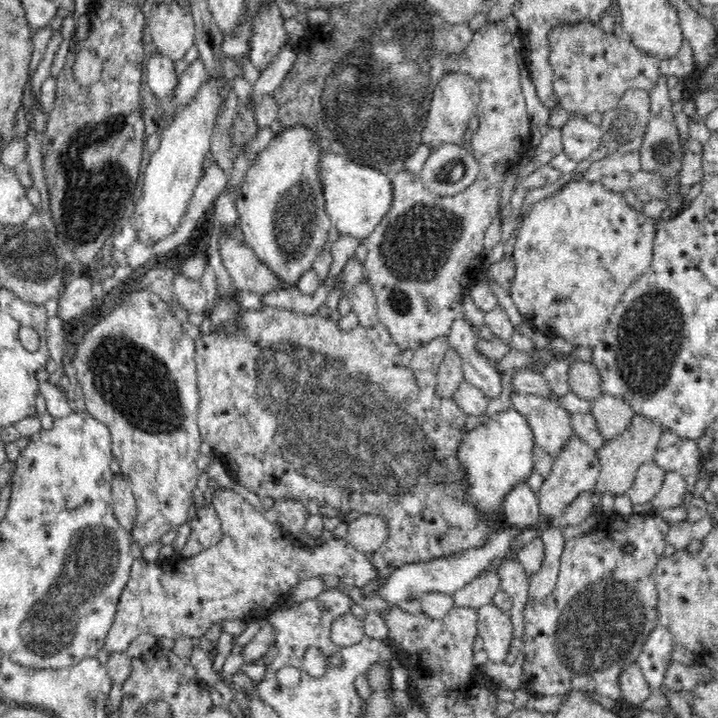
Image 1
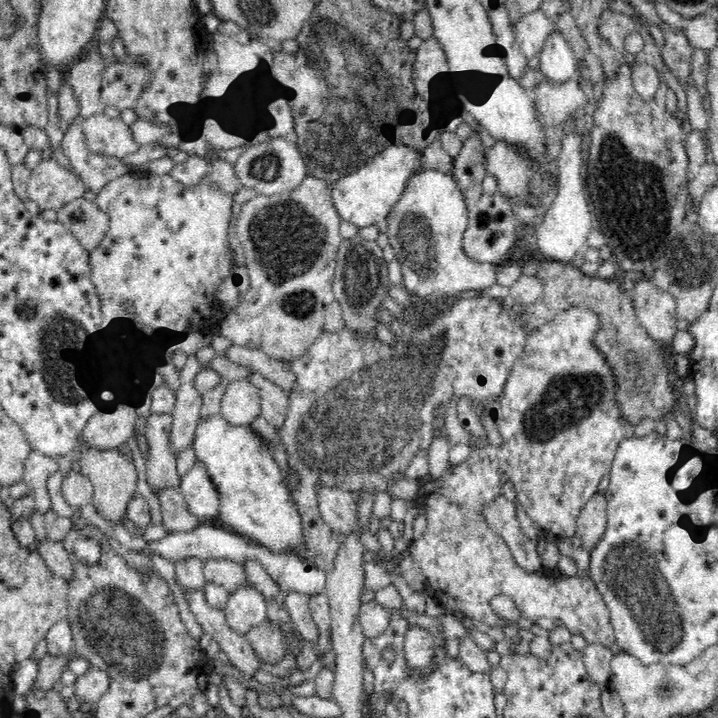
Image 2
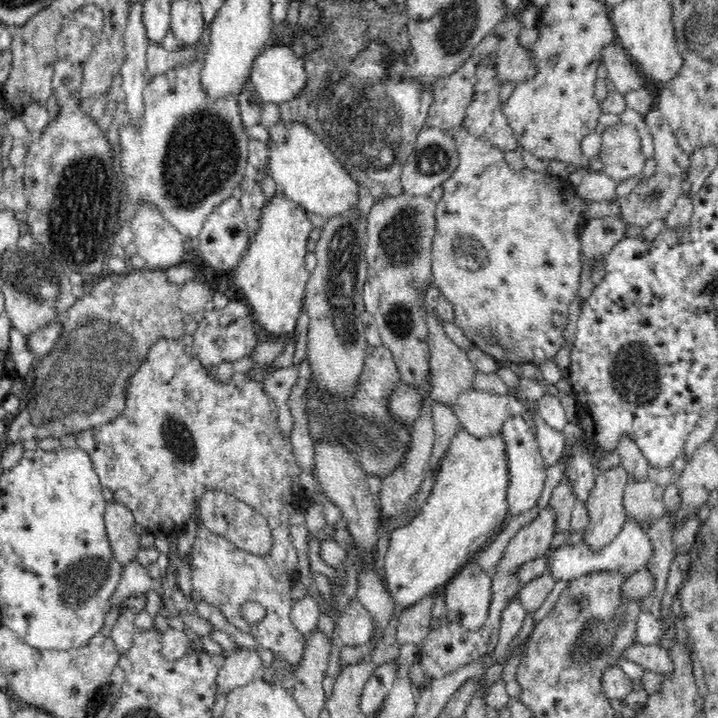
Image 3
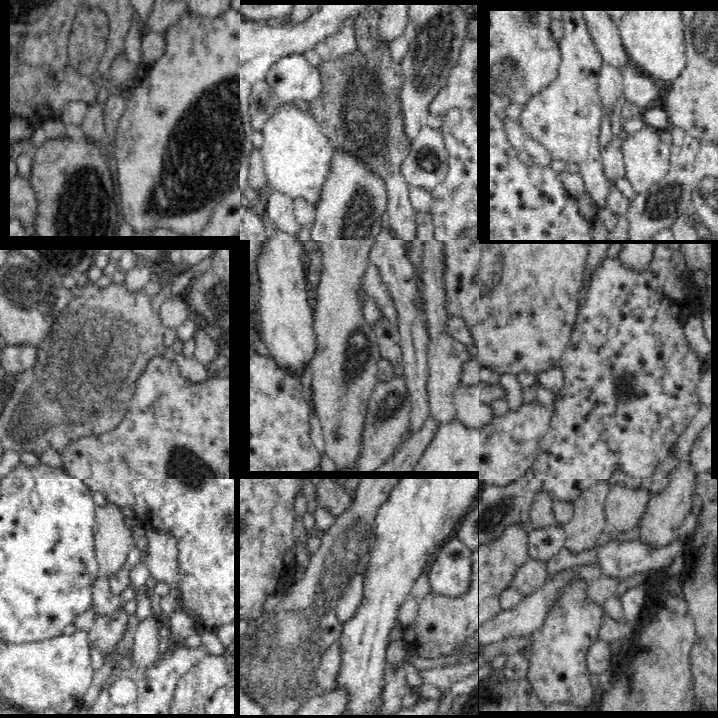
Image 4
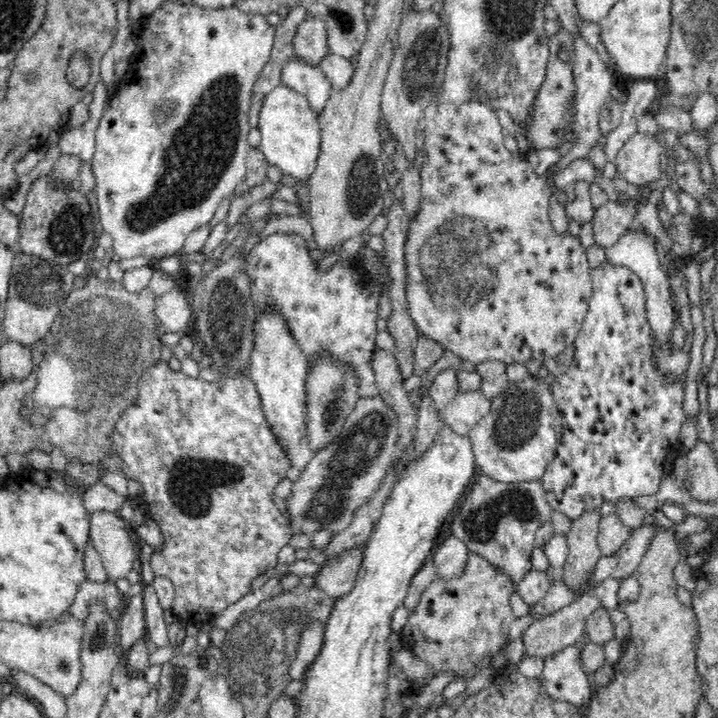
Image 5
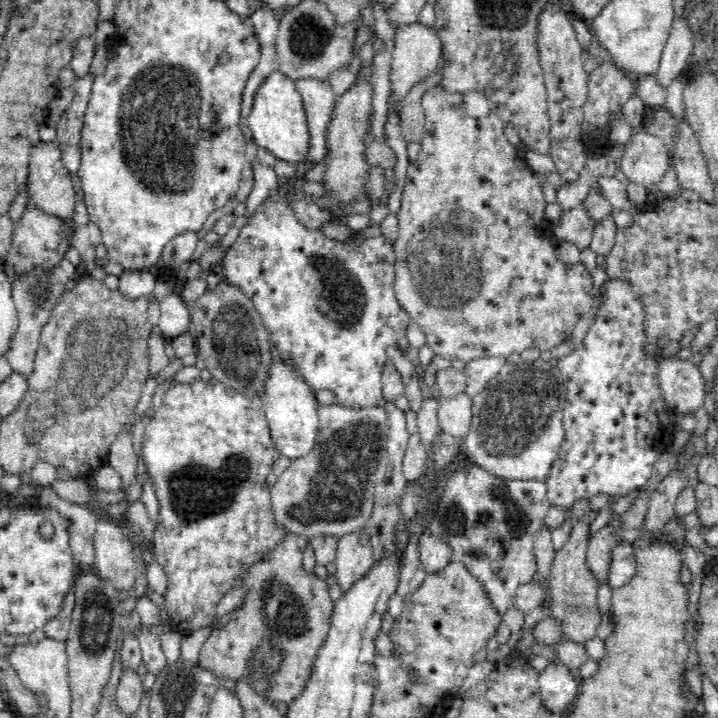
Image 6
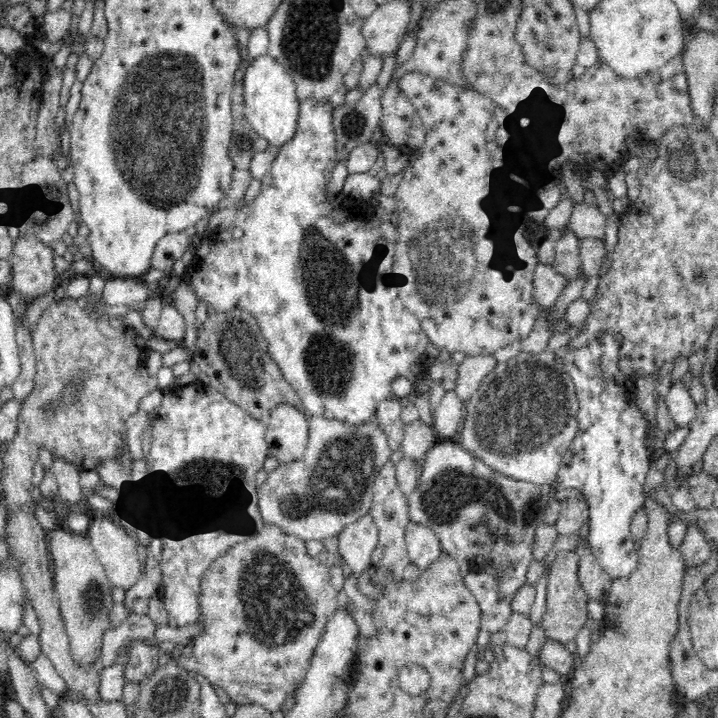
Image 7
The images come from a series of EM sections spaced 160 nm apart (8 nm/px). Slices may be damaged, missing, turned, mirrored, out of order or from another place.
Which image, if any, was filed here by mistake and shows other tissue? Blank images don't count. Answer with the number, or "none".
none

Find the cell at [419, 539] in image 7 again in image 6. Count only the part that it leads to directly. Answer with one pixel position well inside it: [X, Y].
[436, 554]

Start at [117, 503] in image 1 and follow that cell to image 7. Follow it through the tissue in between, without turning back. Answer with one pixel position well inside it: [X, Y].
[118, 553]

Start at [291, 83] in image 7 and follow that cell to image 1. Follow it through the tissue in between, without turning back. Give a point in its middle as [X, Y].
[357, 198]

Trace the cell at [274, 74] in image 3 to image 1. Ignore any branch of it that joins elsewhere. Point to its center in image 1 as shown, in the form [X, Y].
[269, 34]

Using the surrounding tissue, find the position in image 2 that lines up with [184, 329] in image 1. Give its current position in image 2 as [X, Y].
[528, 325]

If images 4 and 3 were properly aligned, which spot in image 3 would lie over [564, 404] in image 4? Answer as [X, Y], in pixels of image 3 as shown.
[576, 401]

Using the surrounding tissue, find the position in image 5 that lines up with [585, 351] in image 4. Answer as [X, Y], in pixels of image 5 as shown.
[589, 350]

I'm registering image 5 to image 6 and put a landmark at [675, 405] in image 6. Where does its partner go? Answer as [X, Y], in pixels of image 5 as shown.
[670, 418]

